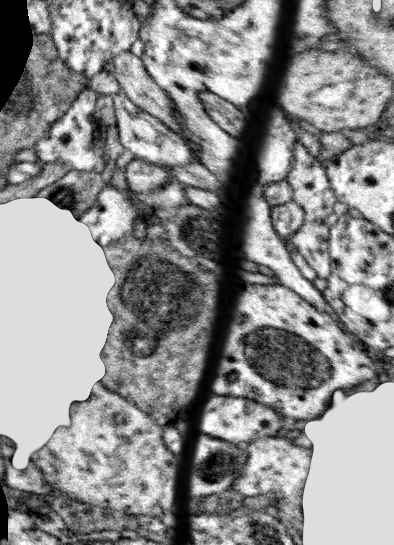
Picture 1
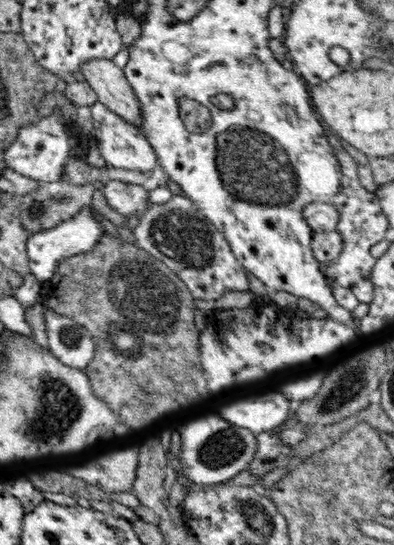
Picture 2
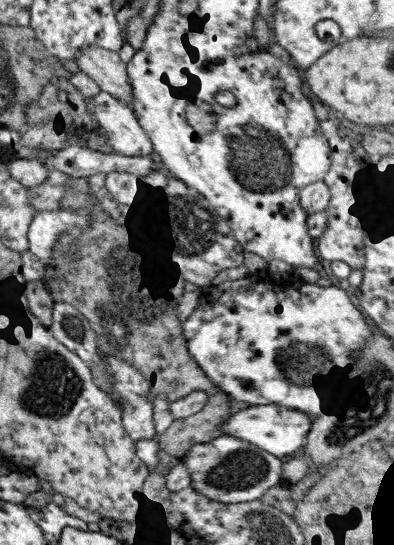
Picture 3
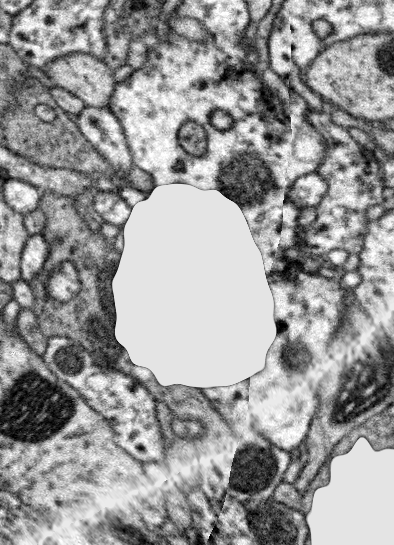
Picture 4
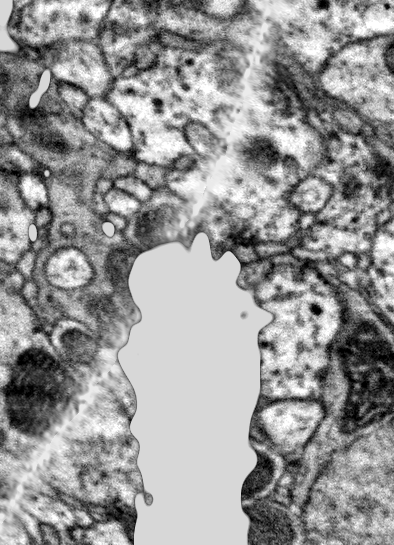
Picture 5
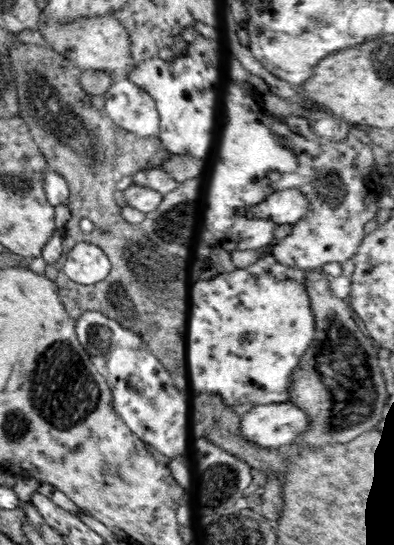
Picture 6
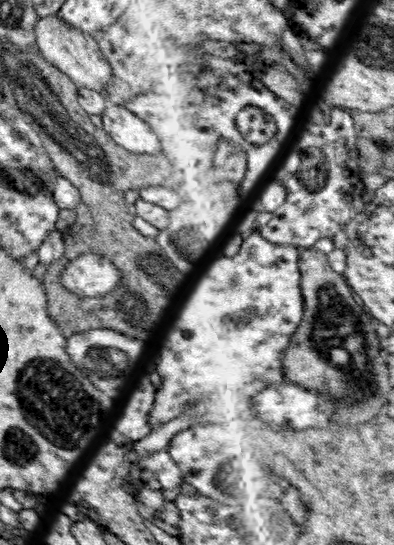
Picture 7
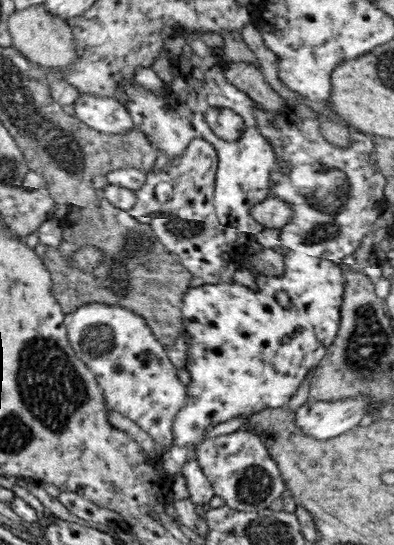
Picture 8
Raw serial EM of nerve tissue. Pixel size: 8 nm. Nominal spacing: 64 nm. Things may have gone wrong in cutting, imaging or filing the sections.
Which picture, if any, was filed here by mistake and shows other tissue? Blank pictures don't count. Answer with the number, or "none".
none

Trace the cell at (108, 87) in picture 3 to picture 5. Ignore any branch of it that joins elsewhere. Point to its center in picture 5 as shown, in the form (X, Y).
(81, 64)

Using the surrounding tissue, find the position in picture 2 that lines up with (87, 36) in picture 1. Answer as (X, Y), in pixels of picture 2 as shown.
(64, 43)

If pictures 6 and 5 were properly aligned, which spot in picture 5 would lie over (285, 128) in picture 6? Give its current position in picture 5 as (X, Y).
(308, 120)

